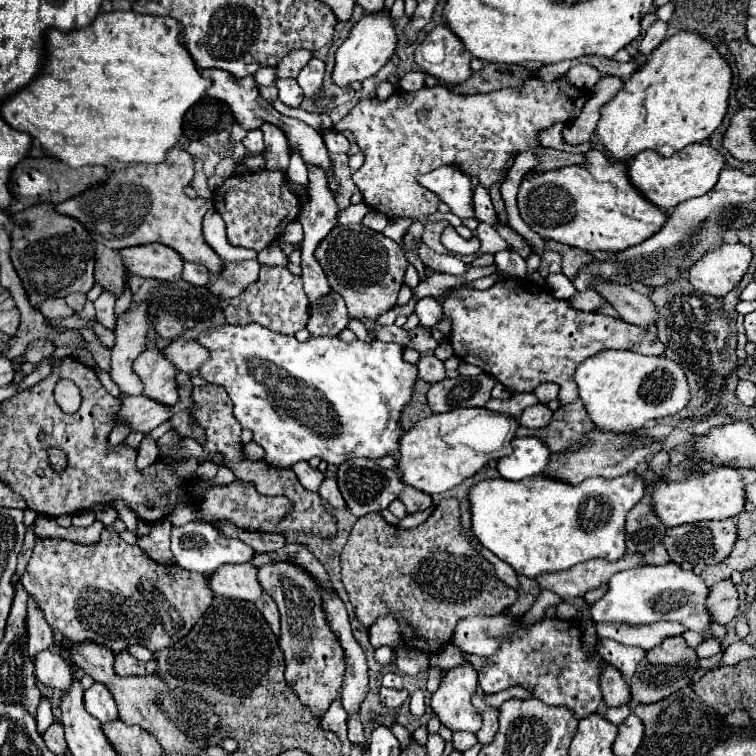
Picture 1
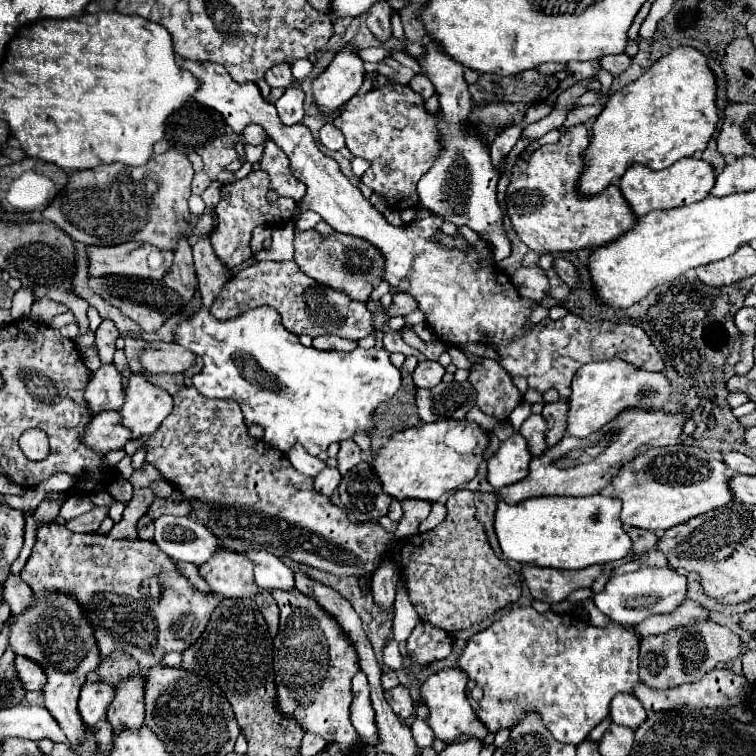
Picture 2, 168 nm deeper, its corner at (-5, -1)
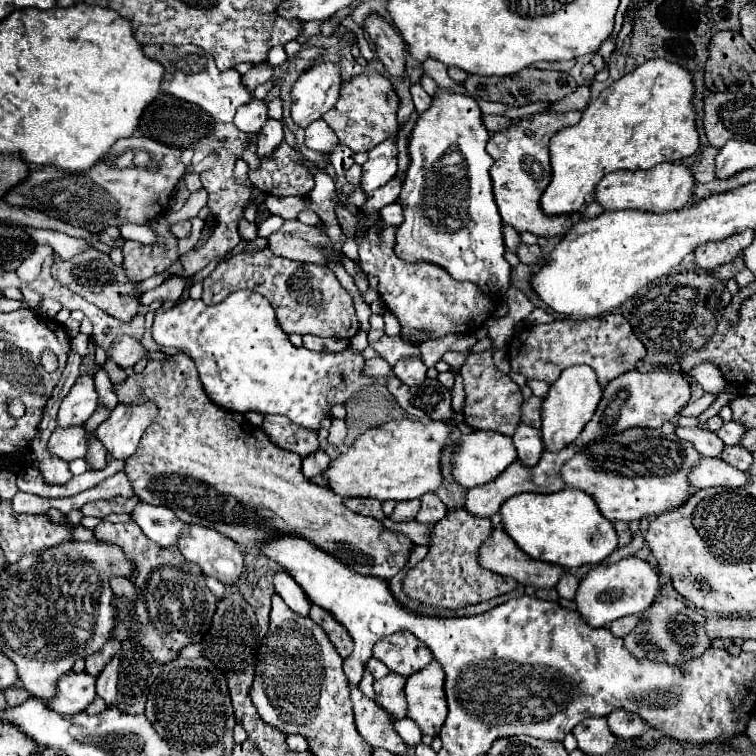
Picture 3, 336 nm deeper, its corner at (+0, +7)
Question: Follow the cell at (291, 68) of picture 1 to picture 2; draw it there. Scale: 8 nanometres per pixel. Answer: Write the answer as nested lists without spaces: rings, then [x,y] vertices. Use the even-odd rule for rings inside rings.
[[[286,63],[276,65],[270,71],[266,71],[264,79],[270,87],[284,87],[284,89],[294,81],[294,77],[290,75],[290,65],[286,65]]]

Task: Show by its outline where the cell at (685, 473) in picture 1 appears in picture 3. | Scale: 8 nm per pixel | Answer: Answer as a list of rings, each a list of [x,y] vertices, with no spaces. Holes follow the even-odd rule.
[[[627,429],[623,433],[617,433],[609,439],[597,441],[591,447],[585,449],[583,455],[575,455],[565,463],[561,469],[563,479],[567,487],[575,487],[581,491],[587,491],[595,497],[595,503],[599,511],[611,521],[639,521],[643,517],[657,517],[665,511],[673,511],[675,507],[681,507],[691,499],[693,485],[689,483],[689,471],[701,461],[701,453],[683,439],[677,439],[675,435],[667,437],[653,437],[647,431],[651,429]]]

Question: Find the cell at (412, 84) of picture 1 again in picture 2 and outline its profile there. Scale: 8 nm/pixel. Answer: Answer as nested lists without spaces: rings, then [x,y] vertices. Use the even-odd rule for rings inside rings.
[[[416,75],[412,81],[410,81],[410,89],[420,93],[422,99],[430,99],[434,95],[434,87],[430,83],[430,79],[426,79],[424,75]]]

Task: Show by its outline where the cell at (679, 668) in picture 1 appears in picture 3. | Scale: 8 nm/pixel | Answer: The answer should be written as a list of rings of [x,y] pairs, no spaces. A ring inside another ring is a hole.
[[[661,597],[643,613],[643,621],[625,637],[625,647],[637,659],[653,659],[657,663],[669,663],[673,667],[685,667],[695,657],[701,657],[711,647],[709,635],[705,635],[705,617],[691,605]]]

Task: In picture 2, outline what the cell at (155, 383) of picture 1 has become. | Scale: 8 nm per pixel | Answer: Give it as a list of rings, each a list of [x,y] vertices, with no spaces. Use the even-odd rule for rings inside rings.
[[[134,373],[126,391],[126,403],[120,409],[122,425],[130,429],[130,439],[140,439],[154,433],[172,411],[172,397],[146,381],[144,375]]]

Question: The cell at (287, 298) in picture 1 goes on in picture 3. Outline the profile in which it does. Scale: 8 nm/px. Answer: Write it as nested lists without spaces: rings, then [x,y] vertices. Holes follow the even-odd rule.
[[[269,249],[239,253],[227,261],[221,261],[215,267],[215,271],[203,281],[201,301],[205,305],[217,305],[237,289],[251,289],[267,297],[277,313],[281,329],[287,335],[313,333],[319,337],[339,337],[339,339],[353,337],[353,325],[357,325],[353,299],[341,287],[341,283],[337,281],[335,273],[329,267],[283,259],[273,255]]]

